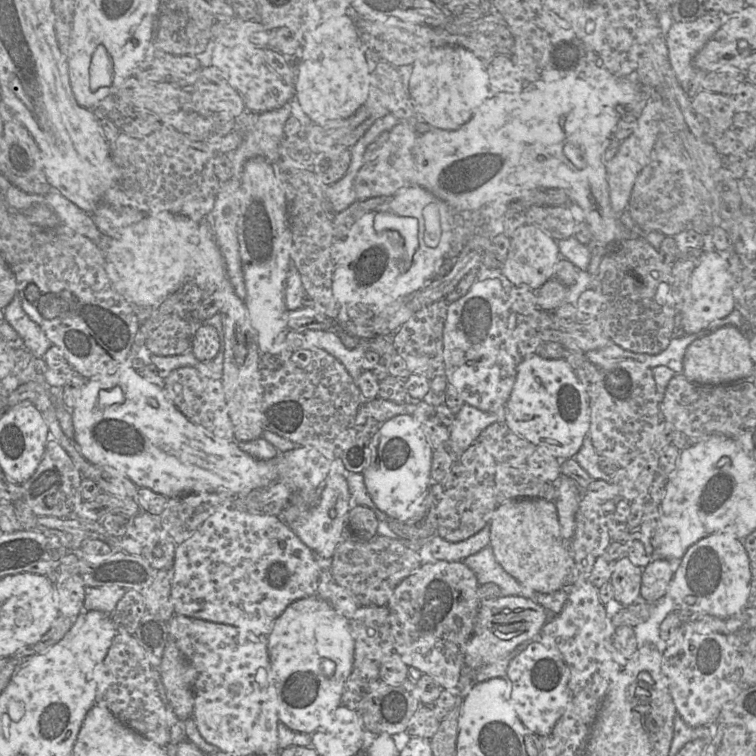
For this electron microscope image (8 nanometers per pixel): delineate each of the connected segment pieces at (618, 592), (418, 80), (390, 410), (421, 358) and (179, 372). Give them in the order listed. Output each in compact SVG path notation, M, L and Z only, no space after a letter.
M623 557L615 563L610 581L614 589L613 603L631 605L641 596L642 568L634 565L628 557Z
M459 46L433 48L412 64L408 93L419 117L435 129L456 130L489 96L485 62Z
M374 398L364 401L358 409L356 424L364 425L367 418L378 420L382 424L387 420L400 414L412 414L414 411L414 401L397 403L382 398Z
M444 299L435 301L415 312L393 335L395 352L405 361L408 370L427 379L432 379L443 361L443 329L448 303Z
M186 366L171 371L163 379L162 386L168 399L192 423L204 427L216 437L235 440L221 379L217 379L215 384L215 377L209 377L194 367Z

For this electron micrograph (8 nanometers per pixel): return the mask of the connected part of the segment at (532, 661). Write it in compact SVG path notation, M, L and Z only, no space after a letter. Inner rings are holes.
M540 642L531 643L526 649L511 659L504 677L511 685L509 698L511 712L518 718L523 730L547 737L558 722L568 702L569 668L561 655Z

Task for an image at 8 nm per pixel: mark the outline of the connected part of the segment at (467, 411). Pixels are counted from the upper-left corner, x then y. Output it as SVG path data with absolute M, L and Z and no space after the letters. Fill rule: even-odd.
M464 404L455 414L449 427L450 437L447 449L458 458L478 438L480 433L497 420L503 420L501 414L485 412L469 404Z

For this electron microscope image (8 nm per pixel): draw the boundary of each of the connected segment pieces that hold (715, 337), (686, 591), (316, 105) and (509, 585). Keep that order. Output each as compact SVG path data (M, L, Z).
M724 326L696 339L687 347L682 374L699 385L725 385L749 378L753 366L747 334L733 326Z
M714 533L690 546L680 563L675 564L675 572L664 597L670 597L678 607L690 612L721 619L739 614L748 605L752 580L744 540L728 533Z
M348 15L331 17L309 35L294 81L295 98L313 123L344 119L366 101L370 74L355 19Z
M490 545L463 562L474 572L479 585L494 583L500 587L501 596L519 596L535 601L537 593L519 583L500 566Z

